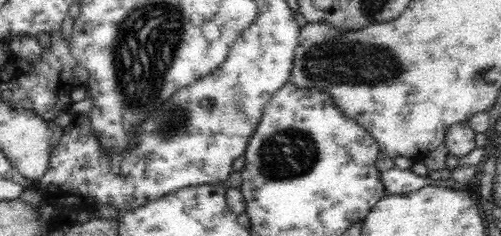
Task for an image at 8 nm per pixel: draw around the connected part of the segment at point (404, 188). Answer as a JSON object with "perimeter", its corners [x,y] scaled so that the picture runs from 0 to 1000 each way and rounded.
{"perimeter":[[[792,691],[782,716],[762,720],[762,771],[774,822],[816,822],[848,784],[858,758],[830,737],[808,691]]]}

